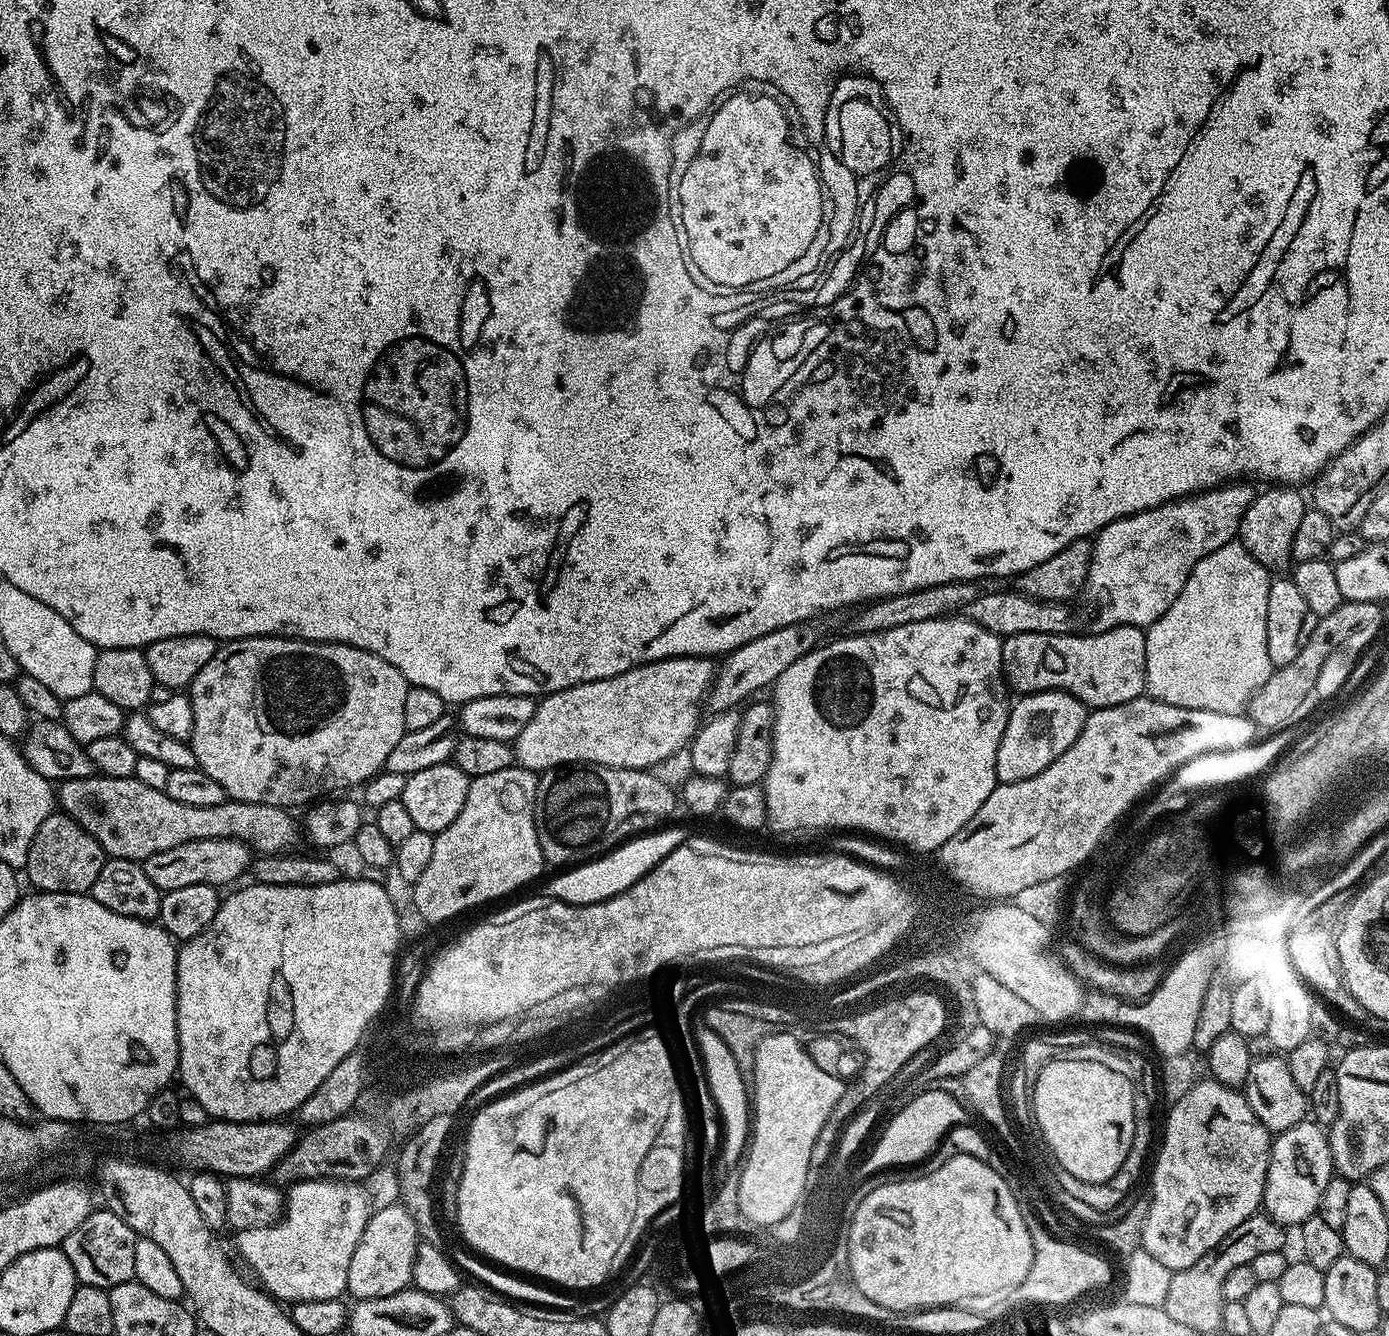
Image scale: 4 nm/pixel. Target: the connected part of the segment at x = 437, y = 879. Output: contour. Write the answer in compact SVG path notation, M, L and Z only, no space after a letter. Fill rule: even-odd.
M513 766L497 770L494 774L473 776L468 781L466 802L458 810L458 818L446 826L446 830L435 833L434 854L427 864L422 878L411 885L412 904L416 912L428 924L440 926L443 920L452 920L467 908L488 904L499 896L508 896L519 890L523 884L536 880L546 869L542 846L538 842L538 830L534 822L537 773L528 768Z

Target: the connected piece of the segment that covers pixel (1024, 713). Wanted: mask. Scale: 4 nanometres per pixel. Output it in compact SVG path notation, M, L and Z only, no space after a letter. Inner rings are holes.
M1029 692L1021 695L1020 700L1008 709L1006 734L1002 734L1002 742L998 746L996 759L996 779L999 783L1009 784L1026 778L1034 778L1034 774L1042 774L1050 762L1059 758L1069 746L1078 738L1082 726L1088 720L1089 709L1078 698L1069 692Z

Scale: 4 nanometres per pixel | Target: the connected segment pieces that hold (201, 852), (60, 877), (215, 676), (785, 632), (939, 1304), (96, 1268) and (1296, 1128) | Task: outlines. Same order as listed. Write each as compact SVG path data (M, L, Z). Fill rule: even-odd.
M202 838L194 842L182 842L182 846L174 846L174 850L161 850L159 854L150 854L143 860L146 878L154 882L161 893L178 890L181 886L198 886L199 884L235 885L240 875L251 869L254 853L248 845L234 838Z
M56 810L38 826L38 834L34 834L34 842L30 842L26 873L31 887L37 892L87 893L94 886L94 878L98 878L105 859L100 843L86 834L74 818Z
M249 634L241 640L221 643L217 647L214 658L210 658L210 662L206 662L202 670L198 670L198 674L186 689L186 695L194 706L194 730L190 743L194 750L196 767L210 774L210 778L214 778L218 786L222 786L225 797L242 802L269 804L285 810L296 810L299 804L311 805L335 793L332 792L335 788L352 788L355 784L363 786L384 768L386 758L390 756L390 750L394 750L394 746L398 746L398 742L404 736L402 713L406 707L406 694L409 687L408 680L402 678L402 674L397 668L390 666L390 662L382 662L382 658L349 644L294 640L287 636L271 634Z
M805 622L786 626L782 630L774 630L770 634L762 634L762 638L754 638L746 642L746 646L735 648L719 661L716 669L716 681L708 694L707 707L713 713L737 709L745 702L751 701L755 692L771 689L777 678L788 667L794 666L798 658L802 658L817 647L816 632L811 623ZM744 700L744 701L743 701ZM741 703L741 704L740 704ZM740 704L740 705L738 705Z
M968 1156L951 1157L932 1174L925 1174L922 1178L911 1179L906 1182L892 1182L890 1185L879 1186L878 1190L870 1191L862 1198L857 1206L857 1212L852 1216L852 1224L848 1234L848 1266L852 1272L854 1284L861 1288L867 1298L873 1299L879 1306L889 1307L893 1314L914 1313L917 1310L933 1308L967 1308L985 1302L1004 1302L1009 1293L1018 1290L1030 1274L1031 1264L1034 1262L1034 1244L1030 1232L1026 1228L1024 1219L1025 1209L1015 1200L1008 1182L991 1167L987 1160L979 1160Z
M94 1210L84 1222L63 1242L63 1252L70 1260L74 1274L80 1284L98 1286L105 1290L130 1282L134 1274L134 1246L137 1234L118 1218L118 1214L107 1210Z
M1305 1118L1272 1141L1270 1166L1266 1174L1263 1211L1285 1226L1299 1226L1317 1215L1320 1199L1334 1177L1332 1151L1327 1131L1315 1119Z

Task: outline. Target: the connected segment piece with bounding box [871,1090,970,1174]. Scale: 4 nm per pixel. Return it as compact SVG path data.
M921 1091L913 1095L913 1099L904 1109L897 1111L896 1123L888 1128L888 1134L880 1142L878 1154L875 1155L871 1166L871 1173L876 1174L891 1168L918 1165L929 1161L937 1153L937 1148L944 1140L944 1136L952 1130L961 1129L970 1124L970 1112L961 1101L955 1100L948 1092Z

